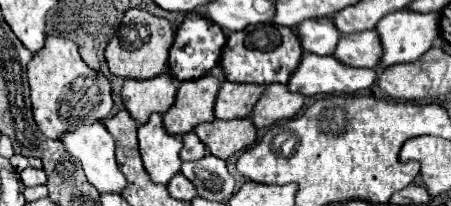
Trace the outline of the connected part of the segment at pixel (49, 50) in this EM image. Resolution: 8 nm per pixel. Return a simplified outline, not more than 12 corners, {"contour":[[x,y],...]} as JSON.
{"contour":[[48,36],[28,64],[48,138],[104,120],[112,84],[72,40]]}

